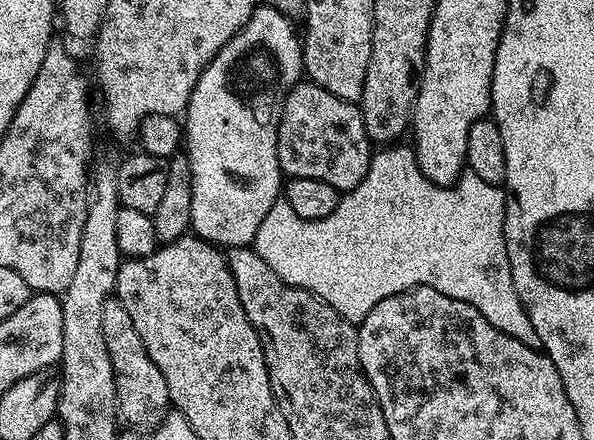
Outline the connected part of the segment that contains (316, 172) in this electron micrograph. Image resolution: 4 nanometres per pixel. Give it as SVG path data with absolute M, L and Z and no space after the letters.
M310 81L295 84L295 88L285 97L277 129L277 161L287 179L310 177L313 181L325 181L325 185L333 185L333 189L346 193L361 185L371 168L372 154L373 144L365 129L362 110L356 104L333 97L329 89L321 89L321 85Z

